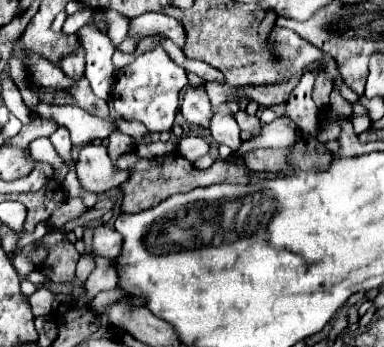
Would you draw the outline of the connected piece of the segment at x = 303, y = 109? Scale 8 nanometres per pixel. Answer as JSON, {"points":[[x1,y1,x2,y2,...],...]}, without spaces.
{"points":[[310,66,310,70,304,74,304,78,300,80,300,84,294,88,288,104,286,104,286,112,284,116,290,118,298,130,302,130,304,138,316,138,318,134,318,116,320,116,320,108,314,104,312,100,312,86,314,86,314,66]]}

